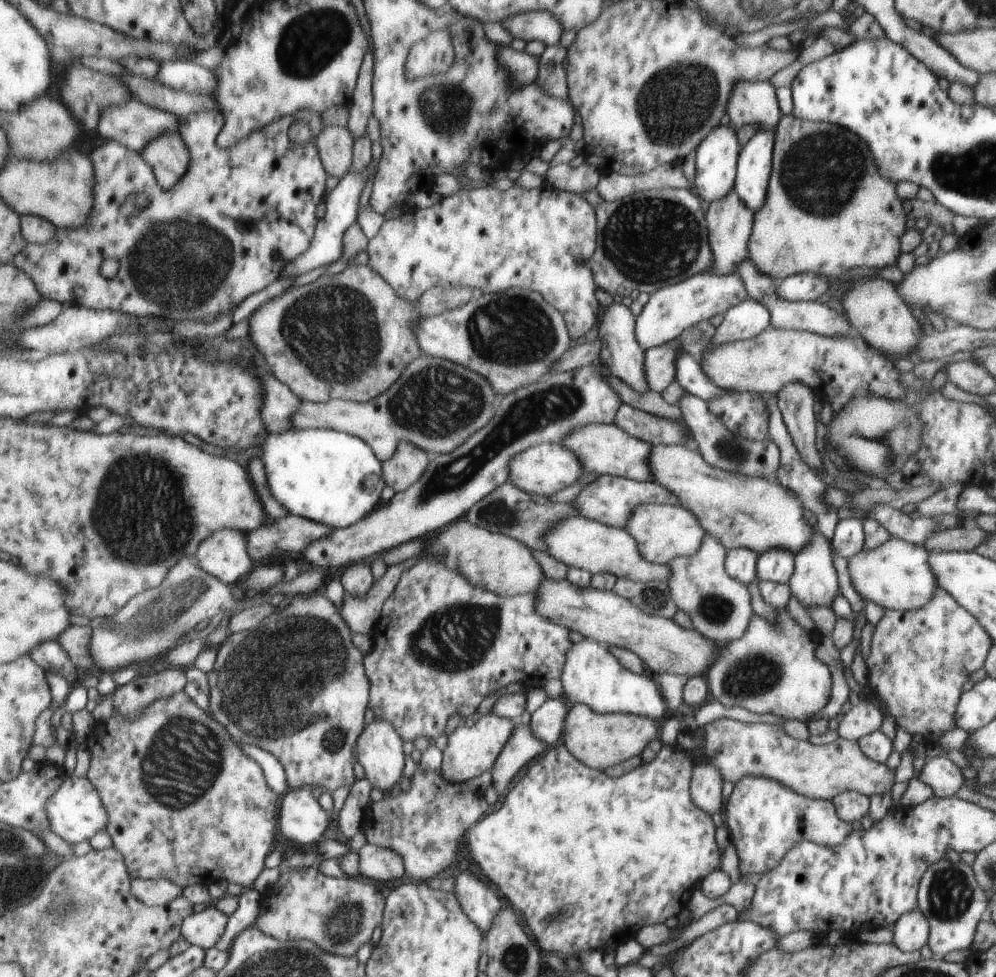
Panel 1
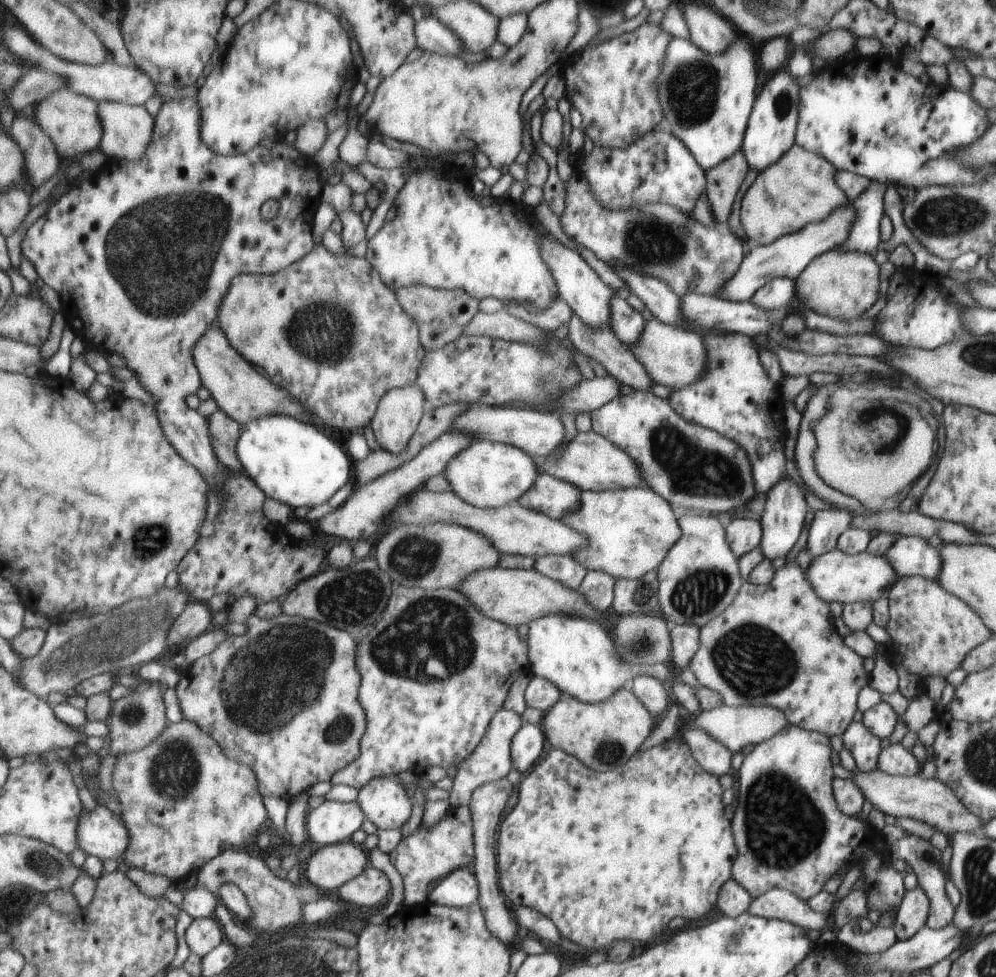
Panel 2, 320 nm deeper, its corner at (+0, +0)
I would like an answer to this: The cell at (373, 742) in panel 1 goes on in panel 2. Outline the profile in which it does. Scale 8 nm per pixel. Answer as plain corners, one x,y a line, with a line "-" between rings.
392,776
372,778
358,792
356,802
361,806
367,821
372,822
378,830
402,828
402,820
392,818
410,818
412,802
400,784
390,780

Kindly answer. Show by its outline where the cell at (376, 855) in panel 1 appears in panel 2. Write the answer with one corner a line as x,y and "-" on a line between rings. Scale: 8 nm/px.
366,868
362,874
354,878
353,882
339,890
337,897
349,904
353,908
368,906
368,908
378,907
378,902
386,898
390,892
390,882
384,872
376,868

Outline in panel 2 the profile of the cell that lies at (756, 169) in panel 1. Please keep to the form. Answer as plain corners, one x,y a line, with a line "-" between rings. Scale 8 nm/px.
778,70
764,82
758,100
754,102
749,130
746,130
745,142
742,144
742,154
748,162
749,170
756,170
758,174
764,172
796,144
800,90
796,78
788,70

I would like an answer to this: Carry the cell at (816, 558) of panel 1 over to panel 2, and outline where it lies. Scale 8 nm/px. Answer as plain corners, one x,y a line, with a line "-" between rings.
841,509
820,510
809,517
807,550
814,558
837,549
838,538
850,528
853,515

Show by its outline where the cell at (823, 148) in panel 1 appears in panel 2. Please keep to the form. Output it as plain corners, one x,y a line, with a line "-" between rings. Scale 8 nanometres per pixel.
794,144
782,162
760,172
740,202
740,224
748,240
760,246
776,242
779,238
796,234
812,225
808,222
824,222
828,214
851,203
846,192
836,182
837,167
820,154
804,150

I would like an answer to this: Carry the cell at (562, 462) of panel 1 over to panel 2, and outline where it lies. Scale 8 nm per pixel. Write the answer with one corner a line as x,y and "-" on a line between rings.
476,441
464,448
444,470
451,492
477,508
500,508
516,503
536,484
541,471
538,460
516,446
491,441

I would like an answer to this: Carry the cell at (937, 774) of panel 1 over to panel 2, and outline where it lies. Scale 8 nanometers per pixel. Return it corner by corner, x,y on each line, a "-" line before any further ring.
901,743
892,744
878,754
877,770
894,774
894,776
916,776
922,774
923,764

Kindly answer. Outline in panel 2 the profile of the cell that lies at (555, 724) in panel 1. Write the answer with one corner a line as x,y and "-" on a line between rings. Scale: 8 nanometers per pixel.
524,722
521,730
513,738
512,754
513,768
525,776
533,769
536,760
544,752
544,730
542,725
533,725

